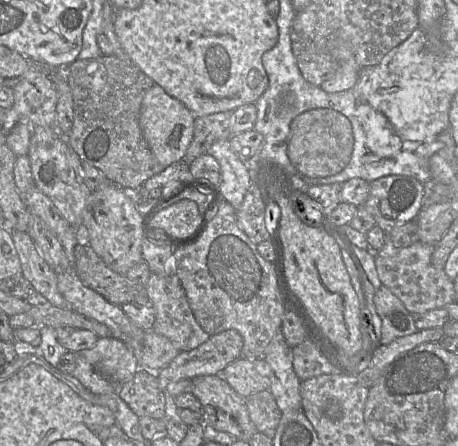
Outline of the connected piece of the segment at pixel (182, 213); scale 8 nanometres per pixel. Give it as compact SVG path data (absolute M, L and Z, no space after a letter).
M182 199L159 211L150 222L152 229L161 229L174 240L188 238L199 223L198 205L188 199Z

